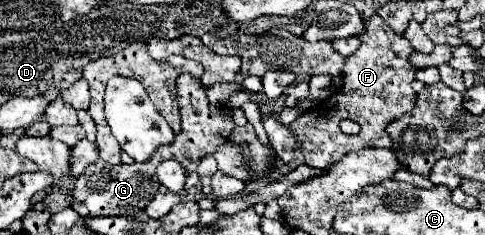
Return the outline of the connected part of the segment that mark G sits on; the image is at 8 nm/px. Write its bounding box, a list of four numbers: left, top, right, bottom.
[72,150,168,218]

